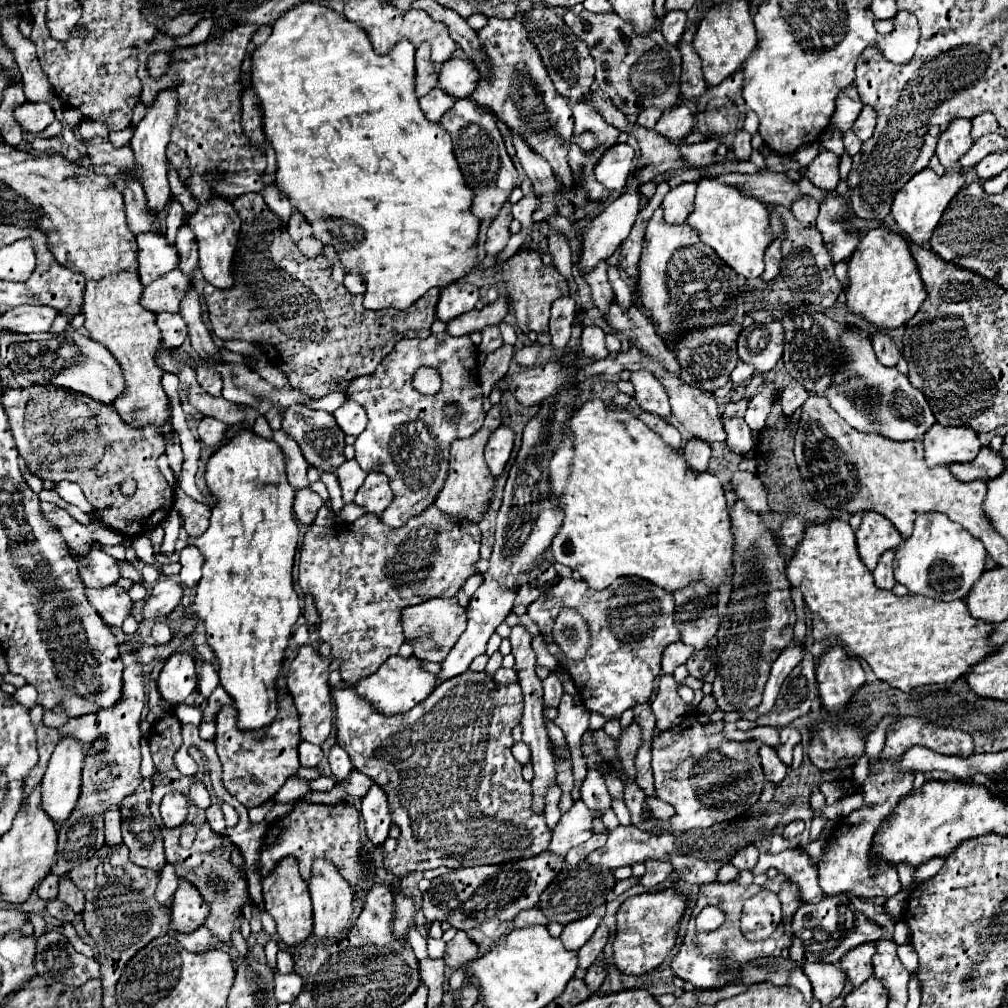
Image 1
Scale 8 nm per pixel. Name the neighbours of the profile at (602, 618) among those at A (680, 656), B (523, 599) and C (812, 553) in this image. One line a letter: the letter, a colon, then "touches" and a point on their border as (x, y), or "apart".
A: touches (662, 653)
B: touches (527, 610)
C: apart

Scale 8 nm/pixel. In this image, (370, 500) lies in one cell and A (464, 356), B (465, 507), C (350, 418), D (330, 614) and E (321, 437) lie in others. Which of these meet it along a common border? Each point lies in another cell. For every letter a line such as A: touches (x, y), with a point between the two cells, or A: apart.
A: touches (392, 492)
B: apart
C: apart
D: touches (373, 513)
E: apart

